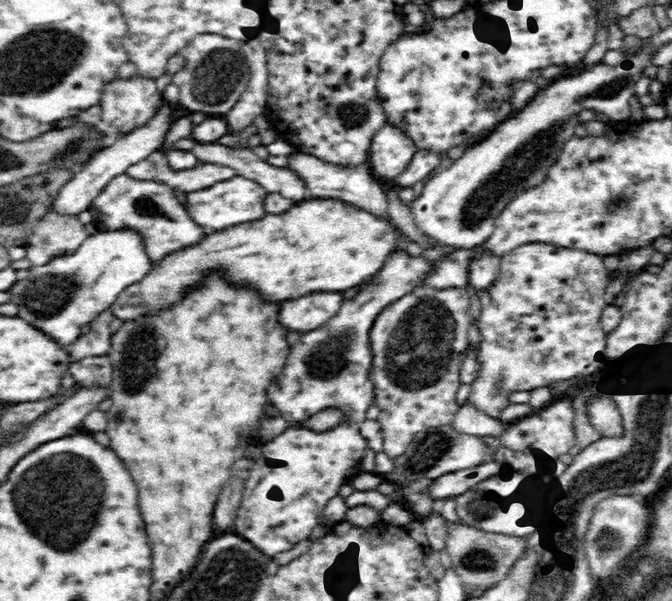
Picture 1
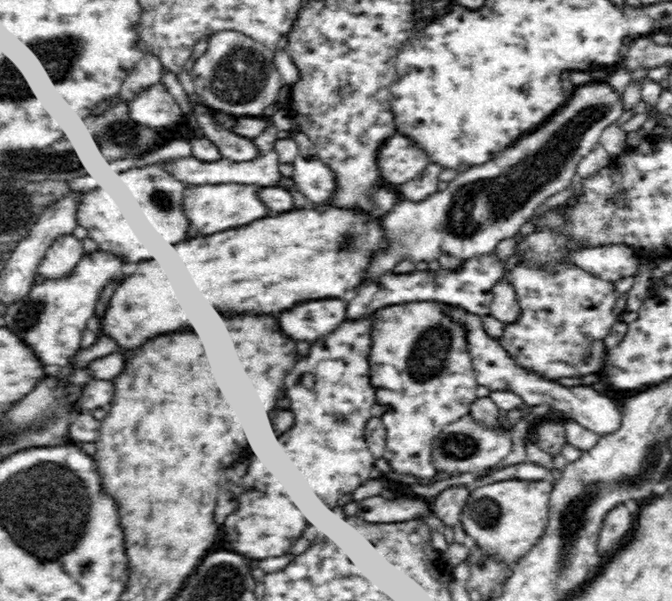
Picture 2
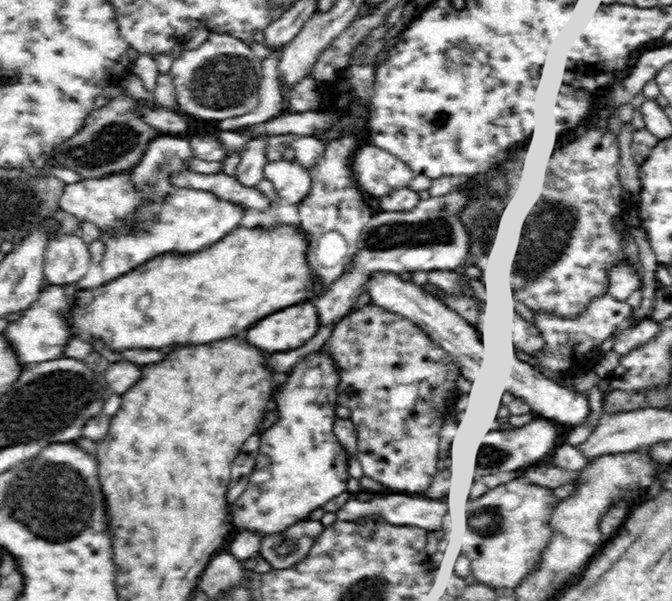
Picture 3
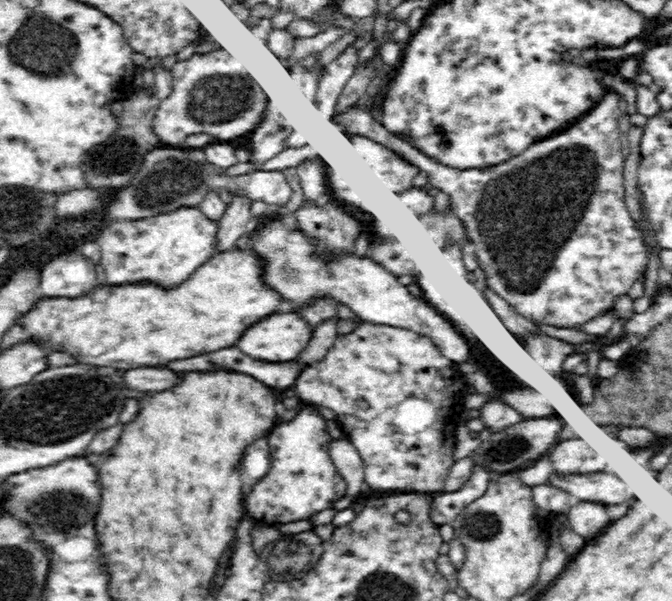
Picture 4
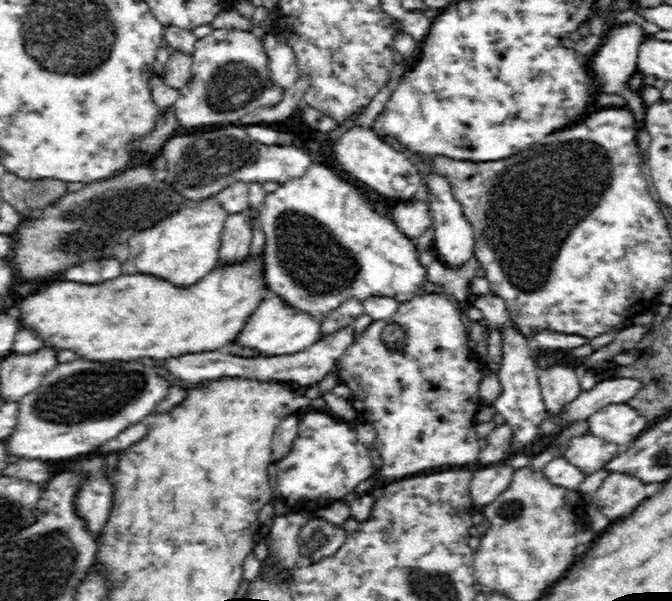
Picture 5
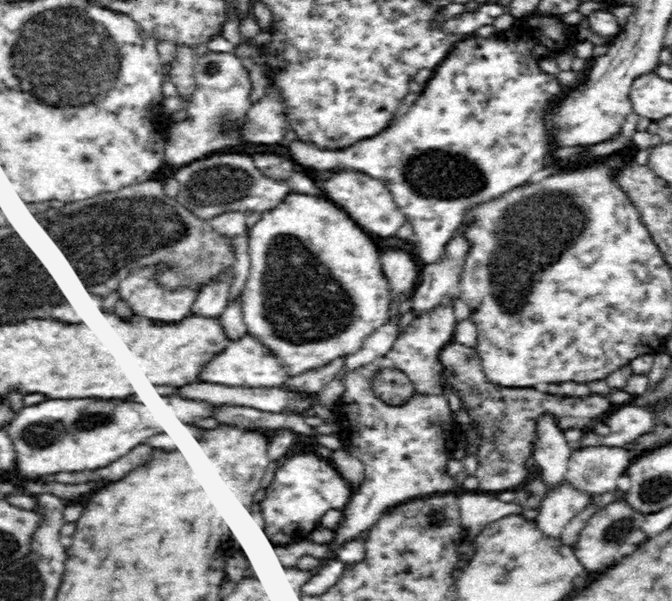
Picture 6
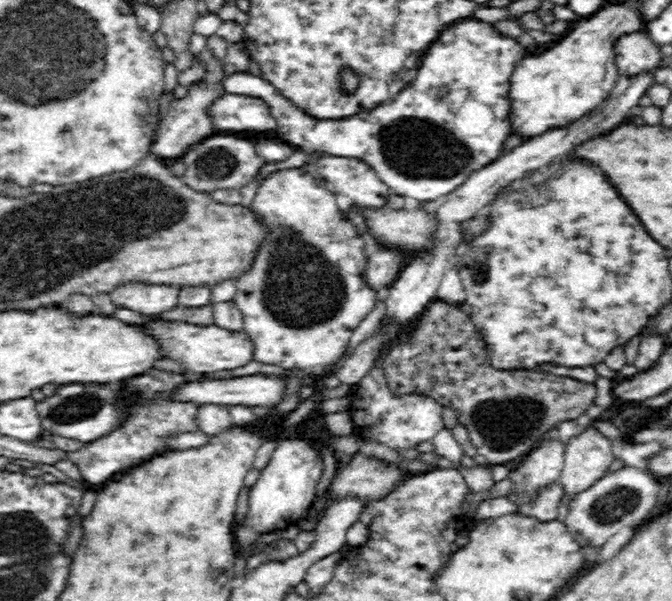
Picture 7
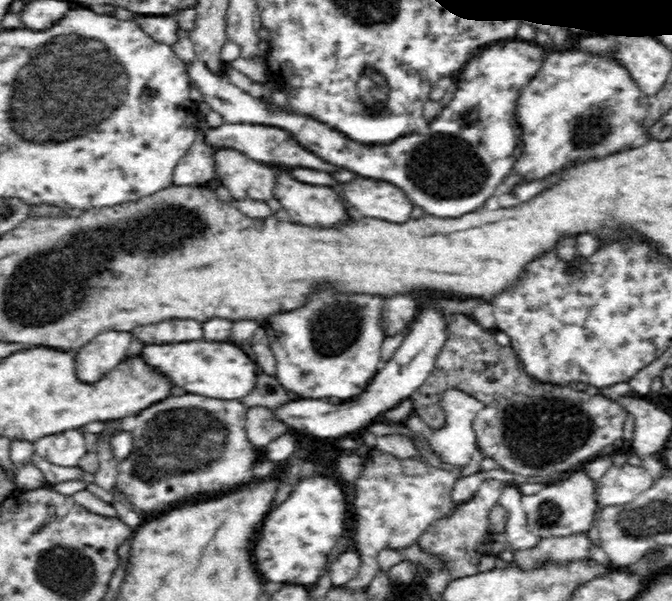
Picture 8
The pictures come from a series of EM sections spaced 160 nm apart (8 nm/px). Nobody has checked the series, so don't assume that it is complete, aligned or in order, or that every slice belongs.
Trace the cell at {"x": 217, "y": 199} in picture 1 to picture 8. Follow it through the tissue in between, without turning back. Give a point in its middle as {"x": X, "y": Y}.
{"x": 178, "y": 330}

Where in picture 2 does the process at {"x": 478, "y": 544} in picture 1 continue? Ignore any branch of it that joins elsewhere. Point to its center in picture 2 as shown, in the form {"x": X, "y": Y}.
{"x": 485, "y": 575}

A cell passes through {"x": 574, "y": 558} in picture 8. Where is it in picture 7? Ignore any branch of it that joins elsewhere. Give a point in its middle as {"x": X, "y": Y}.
{"x": 545, "y": 509}

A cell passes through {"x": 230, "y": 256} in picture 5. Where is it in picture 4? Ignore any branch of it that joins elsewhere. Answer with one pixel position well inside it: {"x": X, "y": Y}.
{"x": 238, "y": 221}

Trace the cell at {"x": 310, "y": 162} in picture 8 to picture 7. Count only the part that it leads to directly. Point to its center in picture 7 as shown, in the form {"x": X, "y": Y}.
{"x": 232, "y": 113}

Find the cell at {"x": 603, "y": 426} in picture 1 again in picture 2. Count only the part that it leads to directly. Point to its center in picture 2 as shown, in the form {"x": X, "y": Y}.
{"x": 495, "y": 369}

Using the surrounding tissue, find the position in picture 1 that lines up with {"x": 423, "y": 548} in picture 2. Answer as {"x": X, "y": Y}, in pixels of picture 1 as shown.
{"x": 418, "y": 547}

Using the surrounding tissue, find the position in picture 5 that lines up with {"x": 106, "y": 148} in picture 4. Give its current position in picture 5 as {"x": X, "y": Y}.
{"x": 129, "y": 132}

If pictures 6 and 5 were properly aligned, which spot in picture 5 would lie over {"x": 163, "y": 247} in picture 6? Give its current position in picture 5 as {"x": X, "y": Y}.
{"x": 171, "y": 220}

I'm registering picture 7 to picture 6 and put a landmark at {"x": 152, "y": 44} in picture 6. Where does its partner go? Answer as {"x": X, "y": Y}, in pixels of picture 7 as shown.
{"x": 139, "y": 27}

